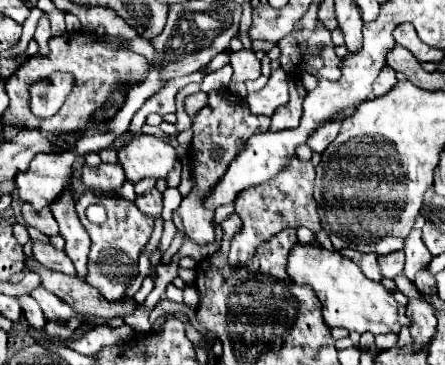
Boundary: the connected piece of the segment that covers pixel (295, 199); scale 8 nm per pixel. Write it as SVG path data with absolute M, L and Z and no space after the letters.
M293 161L289 169L283 169L273 181L265 181L241 191L235 199L235 211L241 217L242 227L239 233L231 239L228 261L231 265L245 265L253 259L259 245L263 245L271 235L279 233L285 227L307 227L311 231L319 231L319 215L317 215L317 201L313 197L313 181L315 181L315 167L311 163Z

